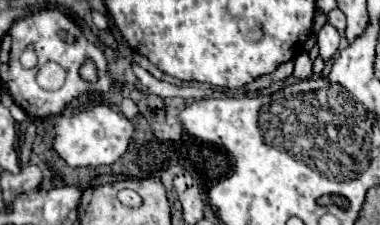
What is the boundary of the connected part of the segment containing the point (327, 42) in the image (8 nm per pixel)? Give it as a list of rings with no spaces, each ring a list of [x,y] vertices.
[[[324,24],[322,30],[318,32],[318,46],[320,46],[320,56],[324,60],[330,60],[336,50],[338,50],[338,42],[340,42],[340,34],[332,24]]]

